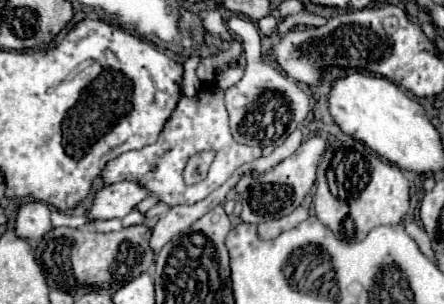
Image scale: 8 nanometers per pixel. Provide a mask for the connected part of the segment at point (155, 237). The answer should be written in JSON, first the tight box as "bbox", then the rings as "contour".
{"bbox":[150,183,230,253],"contour":[[[230,183],[222,185],[220,189],[216,189],[214,193],[210,193],[206,199],[202,199],[202,201],[198,201],[194,205],[176,205],[176,207],[172,207],[154,225],[152,239],[150,239],[150,247],[158,253],[172,237],[176,237],[178,233],[182,233],[184,229],[188,229],[196,219],[200,219],[212,207],[216,207],[226,197],[228,191],[230,191]]]}

